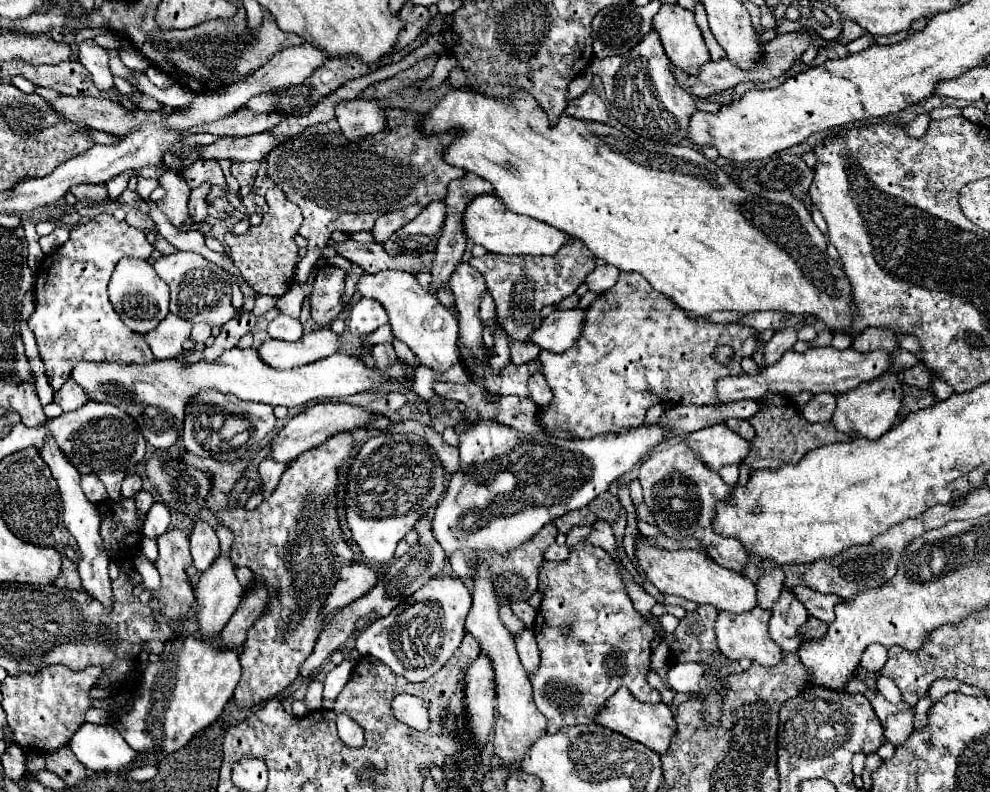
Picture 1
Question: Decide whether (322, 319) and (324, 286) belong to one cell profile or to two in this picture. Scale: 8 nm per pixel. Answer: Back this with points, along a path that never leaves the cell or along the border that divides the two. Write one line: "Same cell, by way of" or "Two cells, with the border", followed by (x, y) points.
Same cell, by way of (321, 315), (332, 295)

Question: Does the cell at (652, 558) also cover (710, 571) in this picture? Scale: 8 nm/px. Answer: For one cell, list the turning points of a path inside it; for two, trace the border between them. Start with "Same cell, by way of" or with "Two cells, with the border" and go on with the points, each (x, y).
Same cell, by way of (681, 572)

